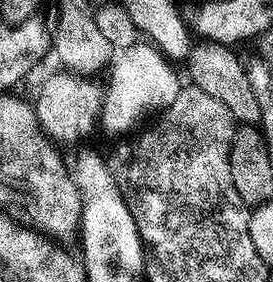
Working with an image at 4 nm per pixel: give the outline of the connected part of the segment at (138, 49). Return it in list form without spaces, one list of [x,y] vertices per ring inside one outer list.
[[[138,43],[120,50],[110,62],[107,73],[109,83],[101,109],[102,133],[125,135],[139,126],[147,116],[168,109],[183,87],[174,69],[169,58],[152,43]]]

